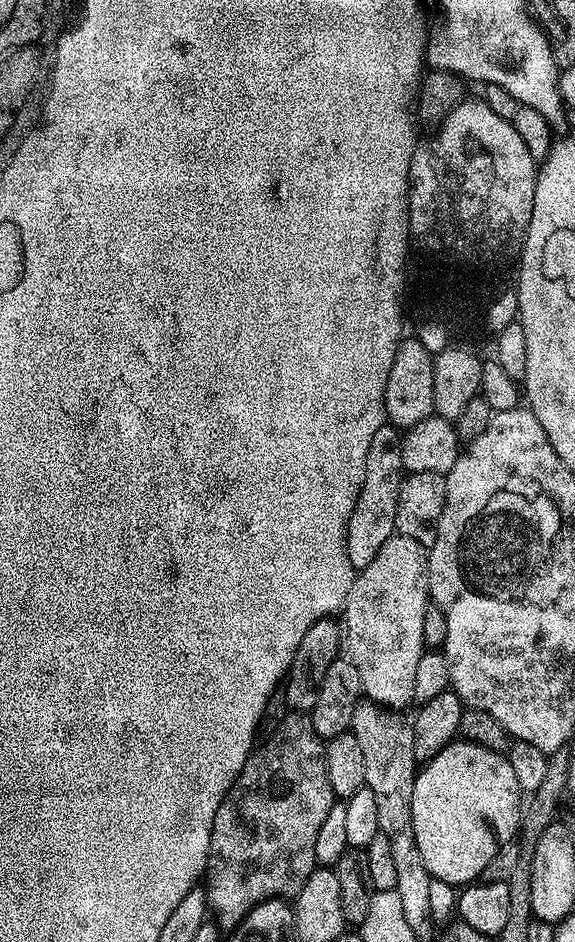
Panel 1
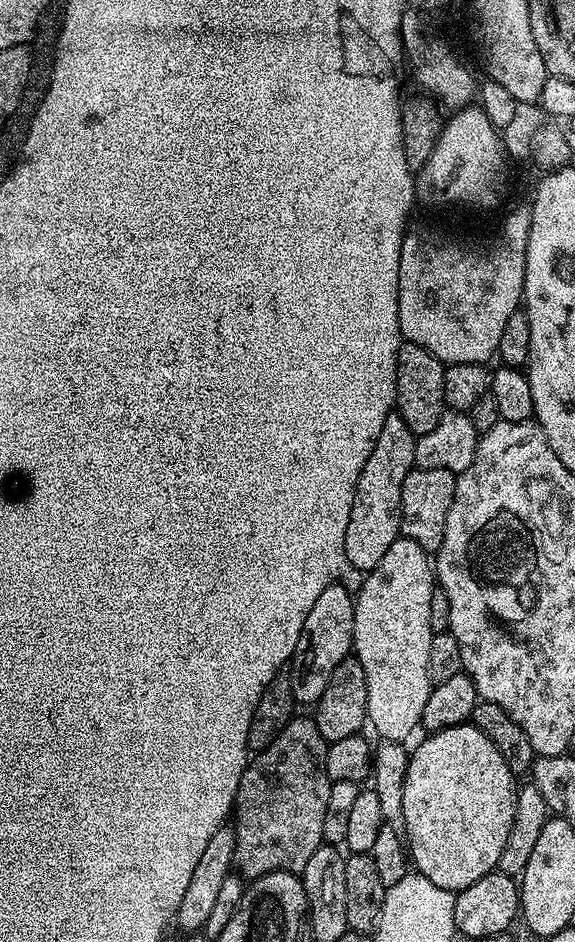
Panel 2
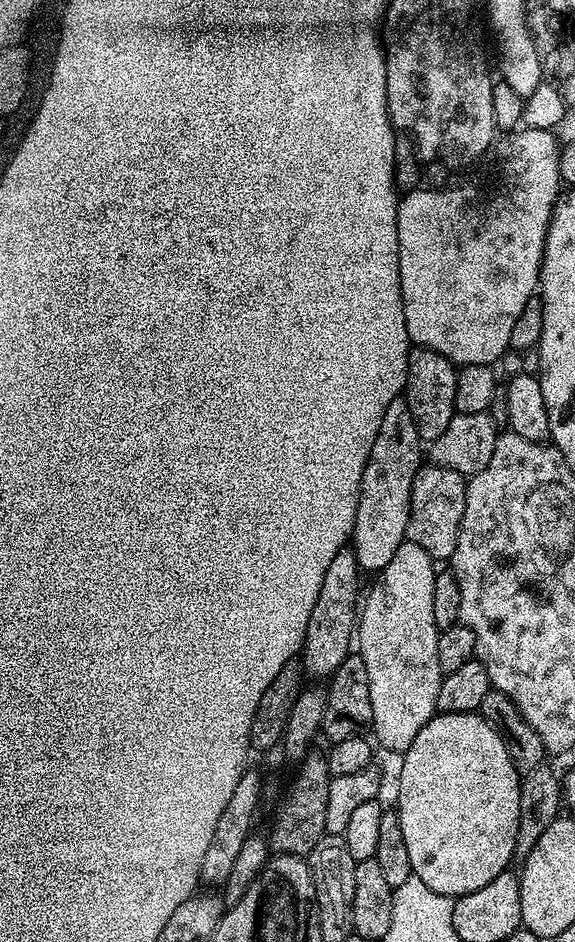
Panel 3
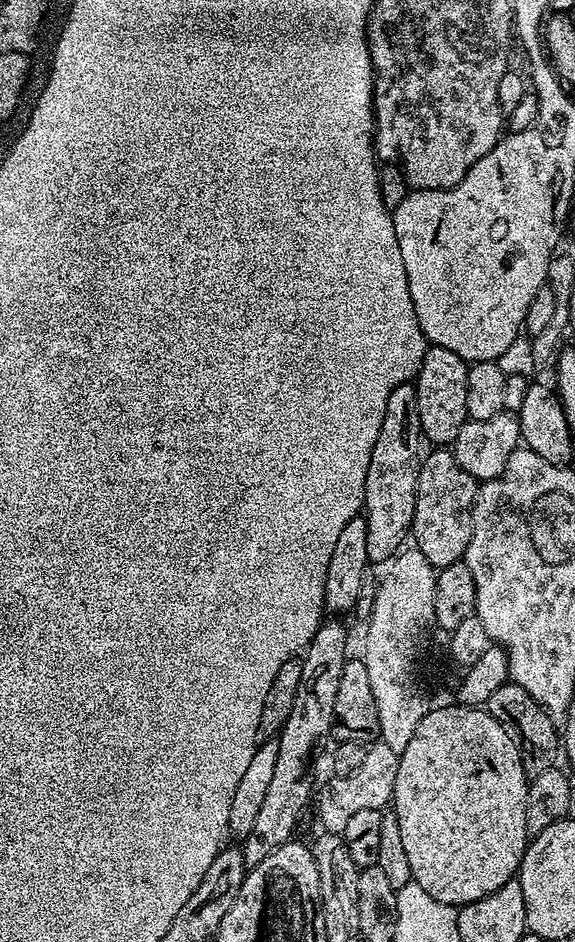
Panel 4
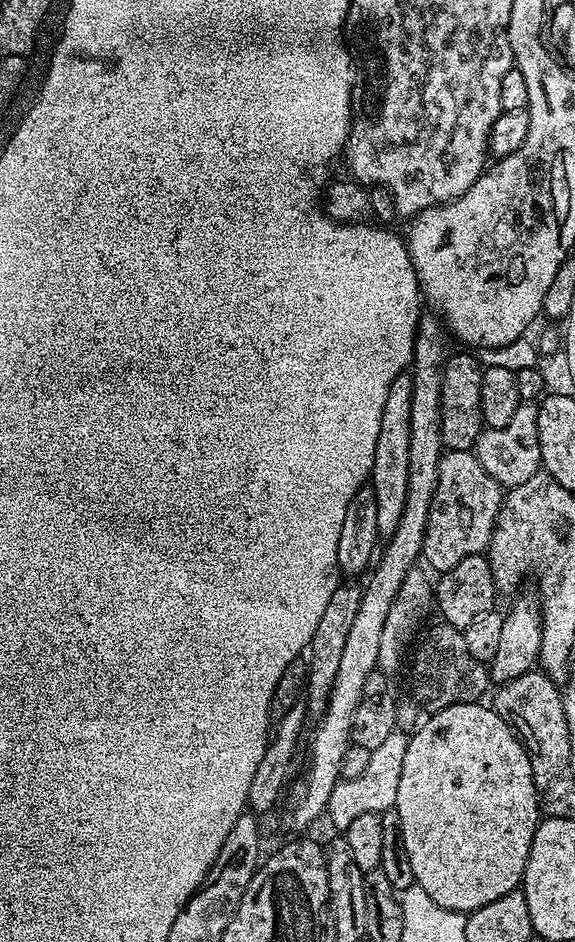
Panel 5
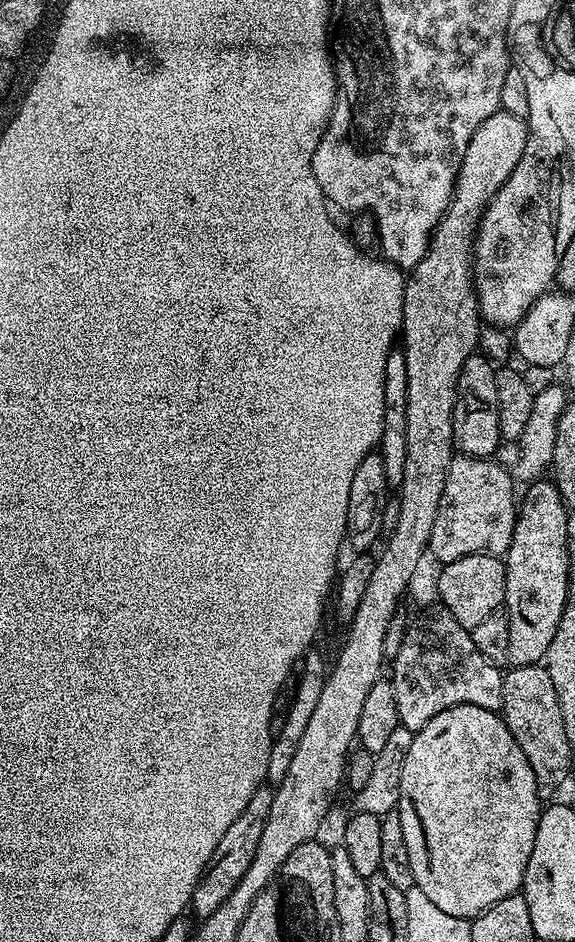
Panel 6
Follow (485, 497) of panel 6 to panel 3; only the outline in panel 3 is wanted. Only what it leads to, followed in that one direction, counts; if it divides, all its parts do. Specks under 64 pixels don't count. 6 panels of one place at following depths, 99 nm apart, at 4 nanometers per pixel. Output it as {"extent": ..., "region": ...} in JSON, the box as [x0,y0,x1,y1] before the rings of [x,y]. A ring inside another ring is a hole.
{"extent":[406,462,467,561],"region":[[[431,462],[420,467],[414,478],[414,486],[410,490],[410,518],[406,539],[422,546],[422,550],[426,550],[433,561],[451,561],[460,533],[462,514],[466,510],[467,489],[465,477]]]}

